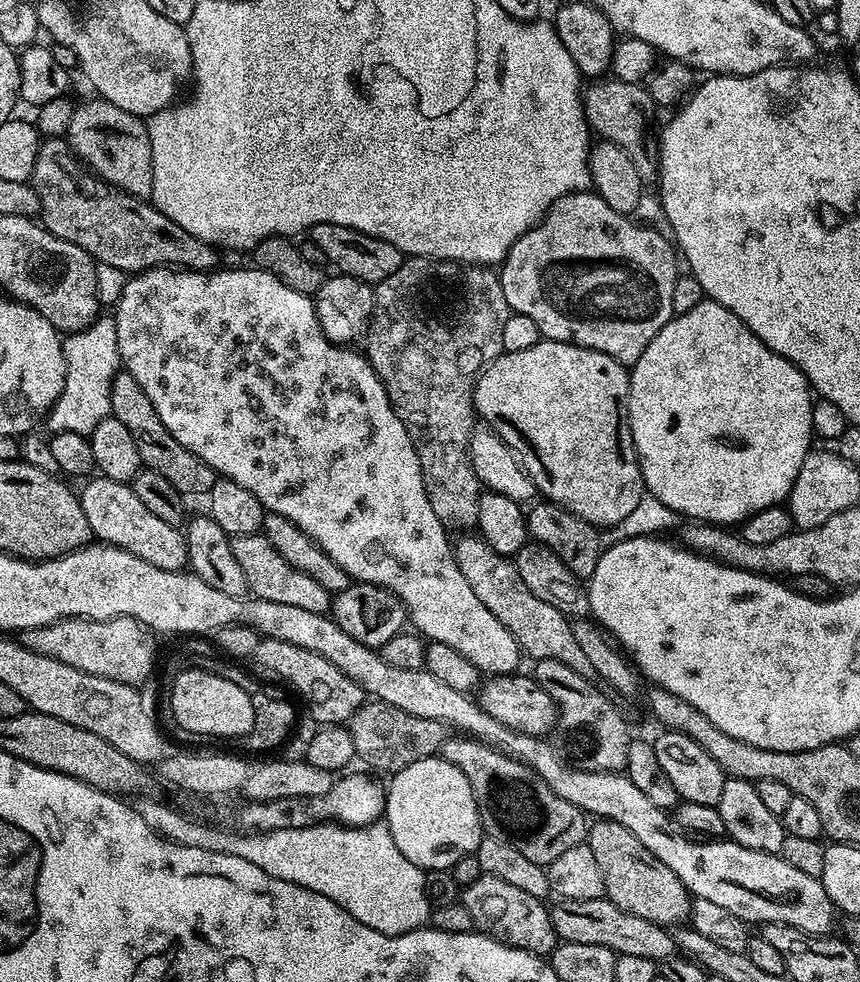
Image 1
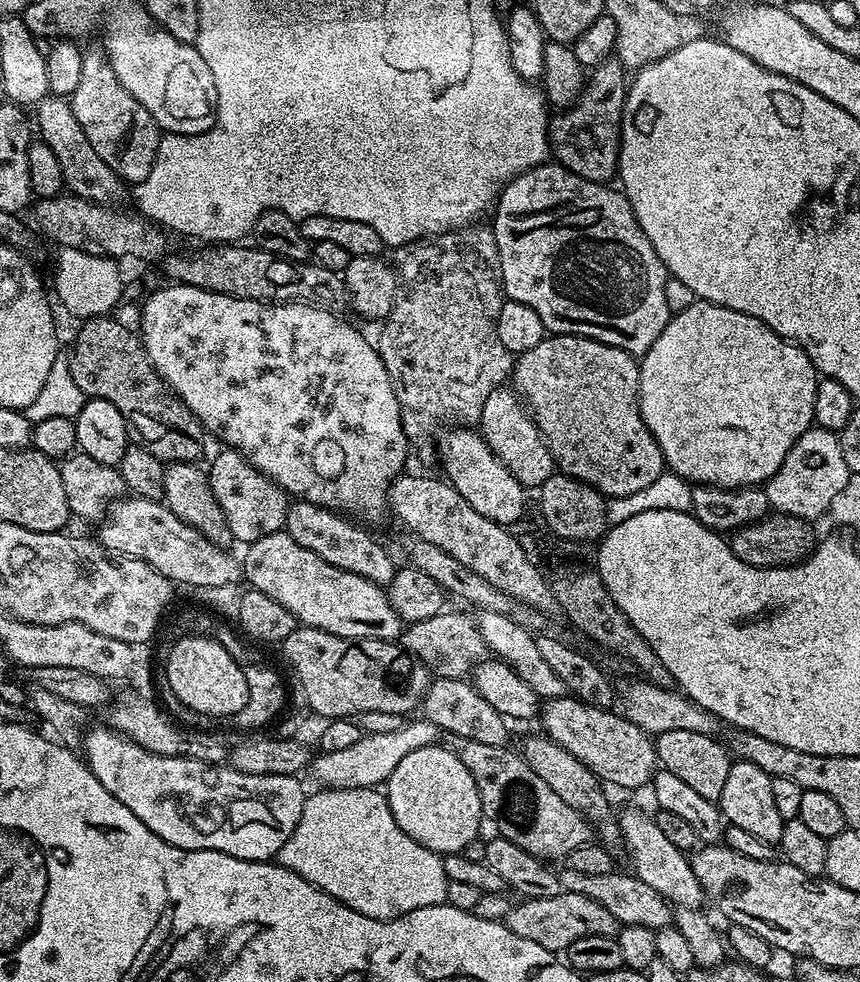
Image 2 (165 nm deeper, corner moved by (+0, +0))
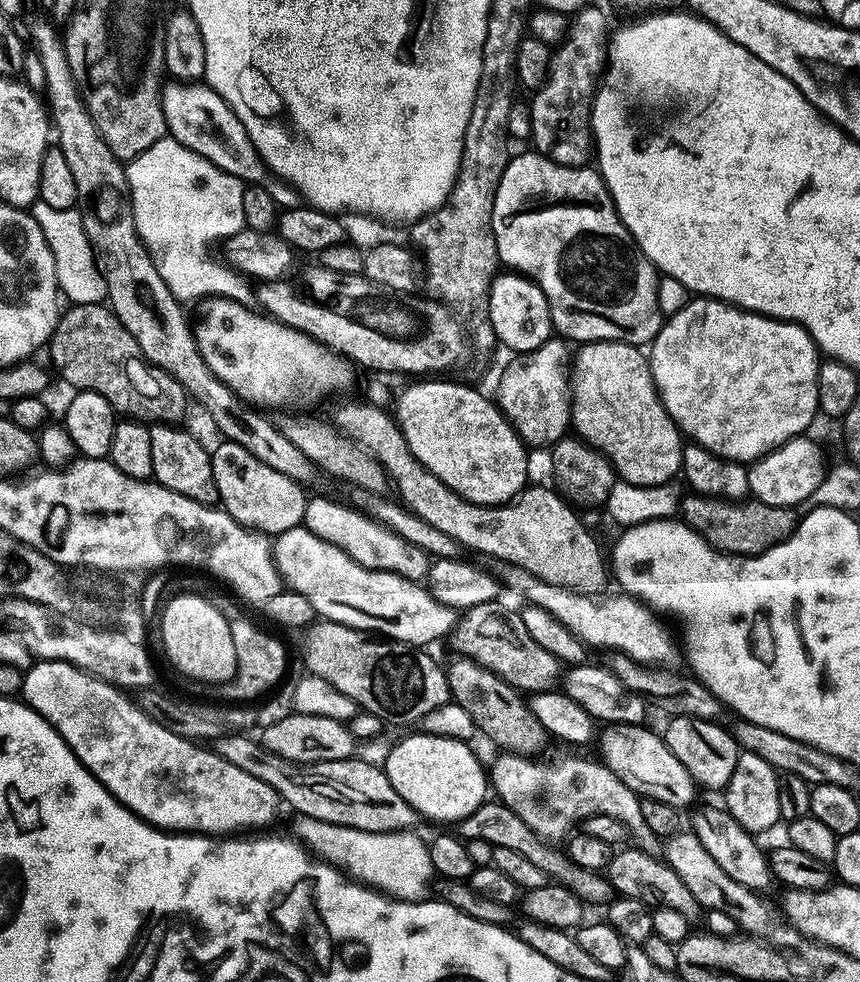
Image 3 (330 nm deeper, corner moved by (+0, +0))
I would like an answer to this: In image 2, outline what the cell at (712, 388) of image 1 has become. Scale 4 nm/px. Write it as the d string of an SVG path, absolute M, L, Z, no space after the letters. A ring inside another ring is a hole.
M697 299L696 303L686 310L675 313L669 319L668 325L654 338L654 346L645 352L640 365L640 413L658 446L664 455L664 463L667 471L674 475L680 475L689 484L710 484L714 488L751 488L763 485L776 473L778 466L786 458L786 454L802 438L806 429L814 424L814 394L816 393L816 382L818 373L816 367L810 362L810 358L799 346L788 340L782 339L777 332L770 330L758 318L750 314L742 314L738 310L723 308L709 300Z

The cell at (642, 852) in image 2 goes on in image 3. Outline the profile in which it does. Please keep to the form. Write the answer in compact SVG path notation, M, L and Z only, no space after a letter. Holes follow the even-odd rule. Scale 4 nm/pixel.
M500 754L490 764L490 784L497 792L499 803L504 804L530 830L547 842L563 841L589 816L610 814L629 828L631 835L649 835L646 822L642 822L641 797L636 795L618 774L614 774L599 759L583 760L580 756L560 756L557 760L532 760L531 755Z

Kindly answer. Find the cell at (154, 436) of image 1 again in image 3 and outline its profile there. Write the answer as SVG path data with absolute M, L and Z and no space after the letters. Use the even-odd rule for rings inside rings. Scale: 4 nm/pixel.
M73 304L61 315L52 339L46 345L52 355L51 367L72 387L82 392L97 392L110 402L121 417L149 426L176 424L184 412L184 387L161 368L153 368L142 354L138 342L104 304Z

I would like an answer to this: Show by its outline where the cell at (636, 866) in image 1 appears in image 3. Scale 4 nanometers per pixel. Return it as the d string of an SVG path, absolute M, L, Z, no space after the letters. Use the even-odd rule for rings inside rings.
M456 658L452 665L447 665L446 675L451 699L469 712L470 718L474 718L481 737L493 740L500 750L508 754L526 756L535 753L536 743L545 739L546 733L538 718L534 718L529 701L521 693L473 660Z

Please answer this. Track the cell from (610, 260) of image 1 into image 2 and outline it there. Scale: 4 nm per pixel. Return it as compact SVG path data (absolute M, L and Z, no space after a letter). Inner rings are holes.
M545 162L518 174L501 188L494 205L496 217L490 221L490 227L498 246L496 263L500 266L500 287L507 299L522 302L522 306L530 306L530 310L534 310L534 314L542 318L549 333L558 336L585 336L606 346L626 350L631 356L640 358L650 350L650 346L654 346L654 338L658 338L658 334L662 334L662 330L668 325L670 313L666 306L666 282L670 273L658 258L654 246L650 246L650 238L646 238L642 226L638 226L630 202L625 198L623 191L613 188L608 184L590 182L559 162Z

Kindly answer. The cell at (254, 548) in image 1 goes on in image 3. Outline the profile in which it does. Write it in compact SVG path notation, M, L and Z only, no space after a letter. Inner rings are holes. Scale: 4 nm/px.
M306 527L291 528L280 533L272 540L272 556L276 559L276 568L280 571L283 583L314 606L317 617L330 624L345 624L347 628L355 628L357 632L371 634L377 632L377 637L387 638L409 646L428 646L435 640L451 637L458 623L457 609L446 606L435 600L423 583L407 580L393 572L379 572L358 566L350 554L338 550L338 546L330 546L330 542L322 542L318 534L310 534Z

